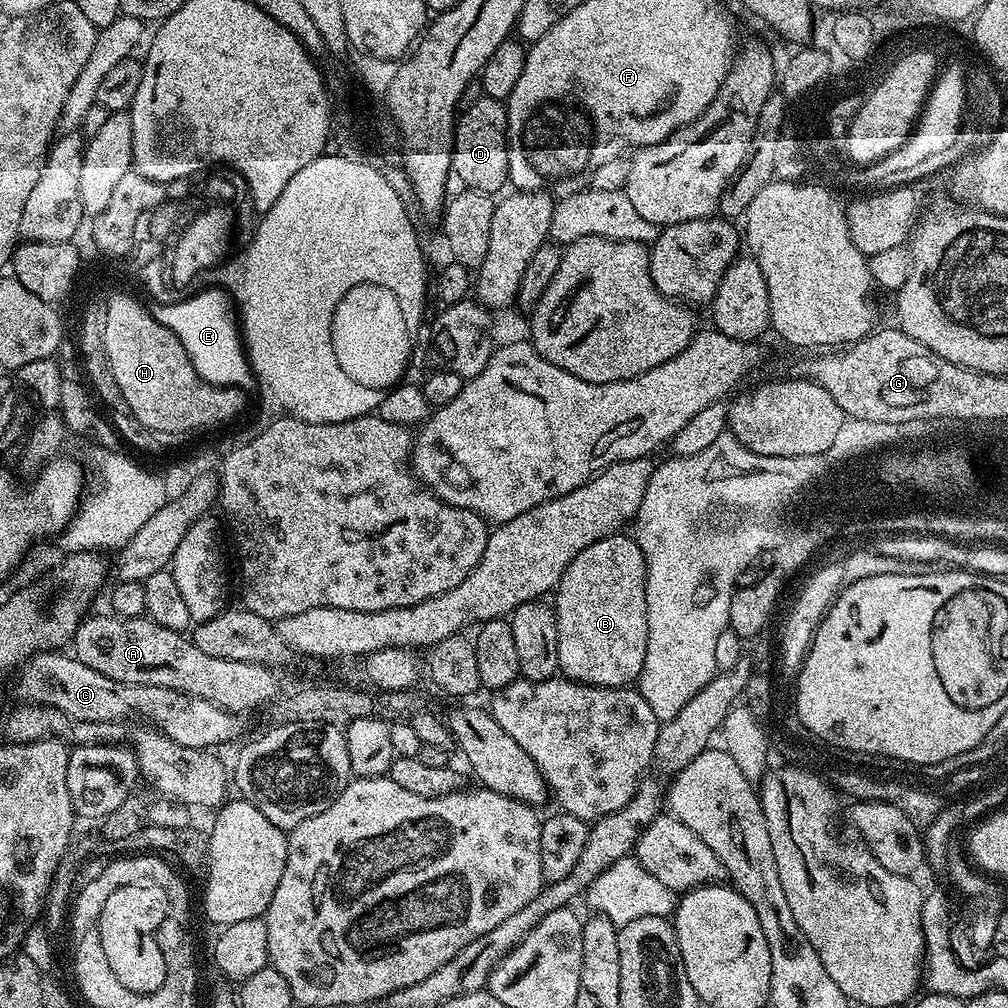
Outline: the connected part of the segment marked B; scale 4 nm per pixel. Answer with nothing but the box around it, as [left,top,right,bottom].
[558,535,648,688]

